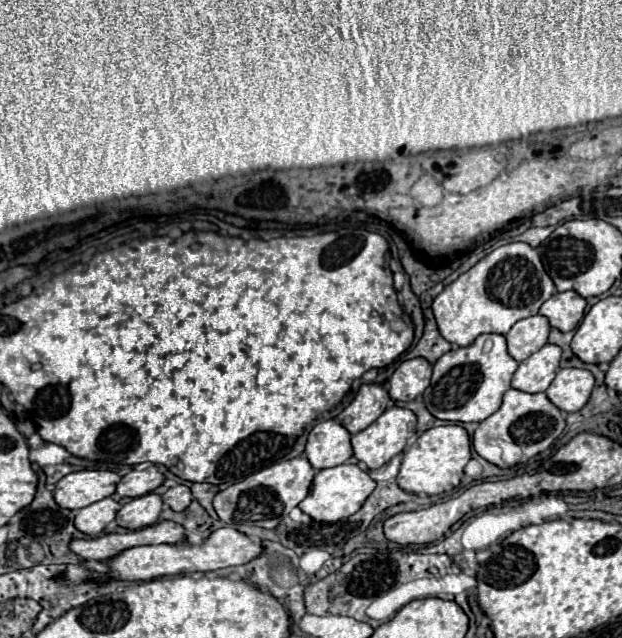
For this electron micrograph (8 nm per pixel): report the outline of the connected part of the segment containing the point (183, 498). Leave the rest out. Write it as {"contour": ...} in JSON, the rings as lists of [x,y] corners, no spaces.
{"contour":[[[175,485],[163,493],[163,503],[173,511],[183,511],[191,503],[191,489],[187,485]]]}

